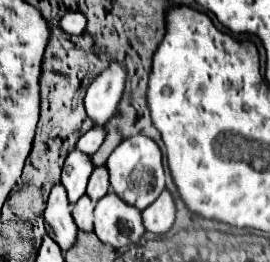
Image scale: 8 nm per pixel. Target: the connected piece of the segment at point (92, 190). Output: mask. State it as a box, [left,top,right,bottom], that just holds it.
[87,167,109,203]

